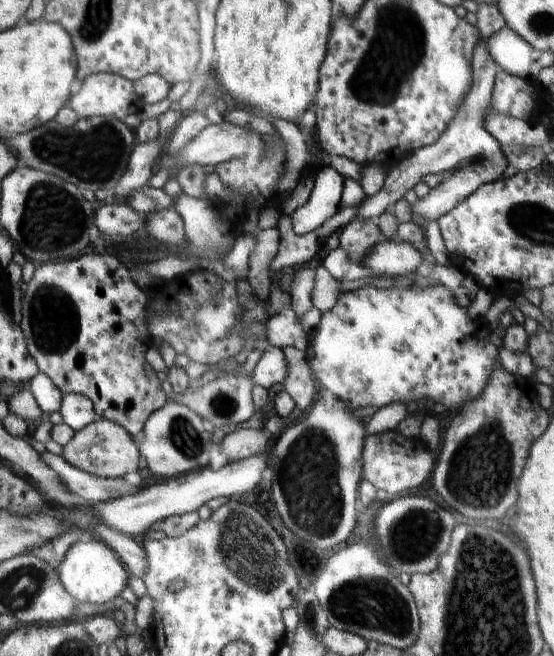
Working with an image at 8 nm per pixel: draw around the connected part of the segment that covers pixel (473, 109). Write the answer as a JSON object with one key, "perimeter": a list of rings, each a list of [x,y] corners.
{"perimeter":[[[481,36],[478,46],[473,51],[472,85],[463,99],[462,105],[457,109],[456,115],[450,120],[448,127],[442,135],[429,146],[421,147],[412,152],[397,168],[391,168],[385,177],[384,187],[374,196],[364,198],[357,208],[355,218],[361,222],[369,222],[380,217],[390,210],[397,200],[403,198],[406,192],[421,182],[428,174],[437,173],[444,176],[454,171],[456,166],[472,162],[473,160],[486,160],[498,169],[506,170],[509,166],[499,143],[485,130],[484,118],[487,109],[491,106],[491,95],[495,80],[495,73],[498,70],[494,60],[488,55],[485,48],[487,38]]]}

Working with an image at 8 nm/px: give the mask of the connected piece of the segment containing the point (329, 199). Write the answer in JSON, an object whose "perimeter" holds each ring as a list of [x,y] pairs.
{"perimeter":[[[332,166],[322,167],[317,172],[316,186],[306,204],[292,215],[292,231],[301,236],[318,230],[320,226],[342,209],[345,179]]]}

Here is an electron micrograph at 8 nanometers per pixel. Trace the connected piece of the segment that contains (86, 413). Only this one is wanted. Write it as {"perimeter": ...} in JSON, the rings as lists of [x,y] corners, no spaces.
{"perimeter":[[[75,393],[62,394],[59,412],[64,419],[64,423],[75,432],[85,428],[98,418],[94,413],[91,401],[86,396]]]}

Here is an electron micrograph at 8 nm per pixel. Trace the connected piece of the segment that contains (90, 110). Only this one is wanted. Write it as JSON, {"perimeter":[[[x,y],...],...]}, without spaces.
{"perimeter":[[[97,73],[78,82],[66,106],[74,110],[77,119],[112,116],[124,122],[128,115],[136,115],[138,106],[140,106],[140,98],[134,93],[132,81],[113,73]]]}

